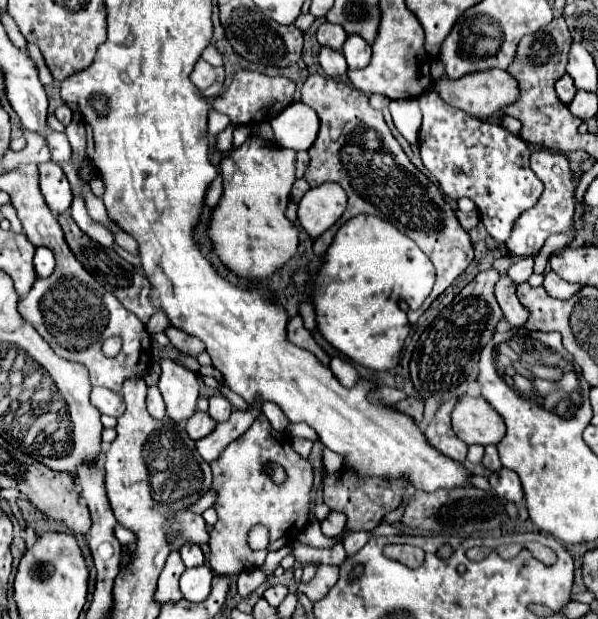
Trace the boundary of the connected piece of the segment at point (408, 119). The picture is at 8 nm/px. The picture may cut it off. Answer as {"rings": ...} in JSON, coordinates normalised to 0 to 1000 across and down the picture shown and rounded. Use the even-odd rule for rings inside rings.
{"rings":[[[696,160],[682,163],[656,163],[652,166],[652,183],[659,192],[662,208],[682,231],[699,231],[699,208],[706,195],[706,183],[699,173]]]}

